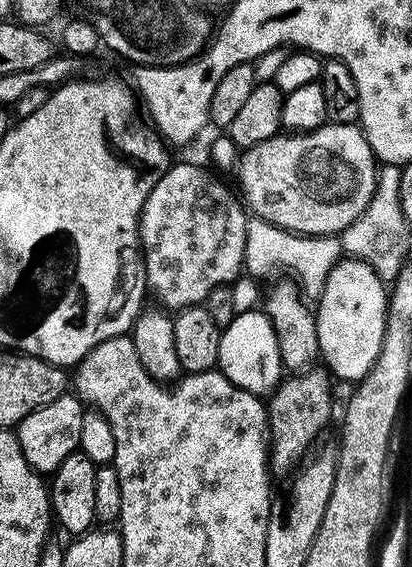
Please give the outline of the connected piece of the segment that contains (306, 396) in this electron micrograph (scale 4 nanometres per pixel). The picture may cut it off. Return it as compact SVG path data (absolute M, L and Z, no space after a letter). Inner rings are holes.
M312 369L284 378L275 388L266 404L269 466L272 476L290 476L300 466L304 456L312 450L311 442L330 425L331 383L333 384L332 376L326 370Z

